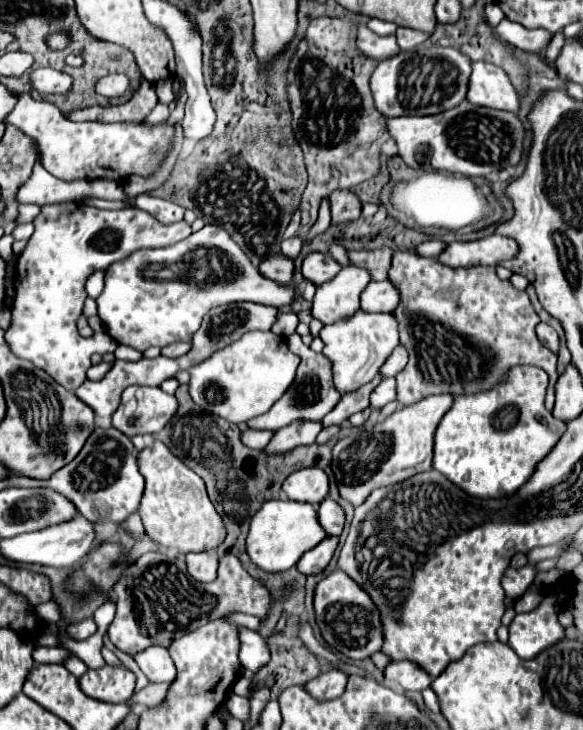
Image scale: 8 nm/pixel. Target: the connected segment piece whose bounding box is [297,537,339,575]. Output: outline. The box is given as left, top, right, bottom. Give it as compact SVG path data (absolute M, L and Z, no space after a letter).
M325 537L315 549L311 549L303 555L303 559L297 563L297 569L305 575L321 573L329 565L337 545L339 545L339 537Z

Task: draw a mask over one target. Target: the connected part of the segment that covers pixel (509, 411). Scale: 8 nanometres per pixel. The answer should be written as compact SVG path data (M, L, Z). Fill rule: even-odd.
M521 365L521 367L513 367L509 371L509 377L503 385L495 385L491 391L483 391L483 393L477 393L477 395L459 395L455 397L455 403L453 407L445 413L445 417L441 419L439 427L437 427L437 433L435 433L435 457L433 457L433 467L443 473L449 481L453 481L455 485L459 485L461 489L465 489L469 495L473 497L481 497L481 499L489 499L489 497L509 497L513 493L517 493L517 489L533 475L537 463L553 449L553 445L559 441L561 433L566 431L567 425L562 421L555 419L551 411L545 409L543 405L543 399L545 399L545 389L547 389L547 373L539 367L529 367L529 365Z

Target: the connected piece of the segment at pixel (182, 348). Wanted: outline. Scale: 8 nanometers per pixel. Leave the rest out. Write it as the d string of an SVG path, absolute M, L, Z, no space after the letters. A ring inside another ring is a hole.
M173 343L169 347L163 347L161 349L161 355L165 357L181 357L183 353L187 353L191 349L191 345L183 345L183 343Z

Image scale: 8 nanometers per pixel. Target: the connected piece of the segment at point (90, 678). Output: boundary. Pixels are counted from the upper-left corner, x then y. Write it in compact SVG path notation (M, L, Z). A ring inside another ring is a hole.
M103 665L99 669L87 669L79 679L79 687L85 695L105 703L125 703L135 689L135 675L123 665Z

